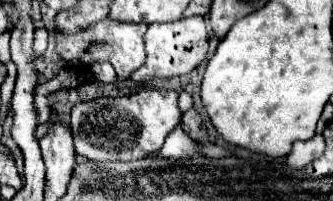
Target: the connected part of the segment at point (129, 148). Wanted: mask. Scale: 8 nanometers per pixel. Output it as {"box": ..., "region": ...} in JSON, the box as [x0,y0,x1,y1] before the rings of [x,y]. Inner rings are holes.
{"box":[72,89,180,161],"region":[[[142,89],[124,97],[100,97],[78,101],[72,107],[72,137],[78,155],[94,161],[132,161],[156,155],[166,135],[180,123],[178,91]]]}

